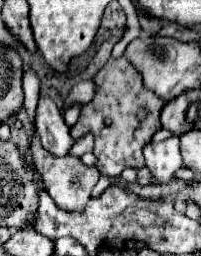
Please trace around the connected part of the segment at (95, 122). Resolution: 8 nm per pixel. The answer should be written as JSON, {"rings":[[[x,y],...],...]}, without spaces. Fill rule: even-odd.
{"rings":[[[125,57],[109,59],[93,81],[97,83],[97,93],[93,101],[83,107],[79,121],[71,127],[71,135],[75,139],[87,131],[95,135],[93,155],[97,157],[97,169],[105,175],[119,175],[125,167],[143,167],[143,143],[149,143],[151,135],[161,127],[159,111],[165,103],[153,91],[143,87],[141,75]],[[141,113],[143,117],[139,117]]]}

